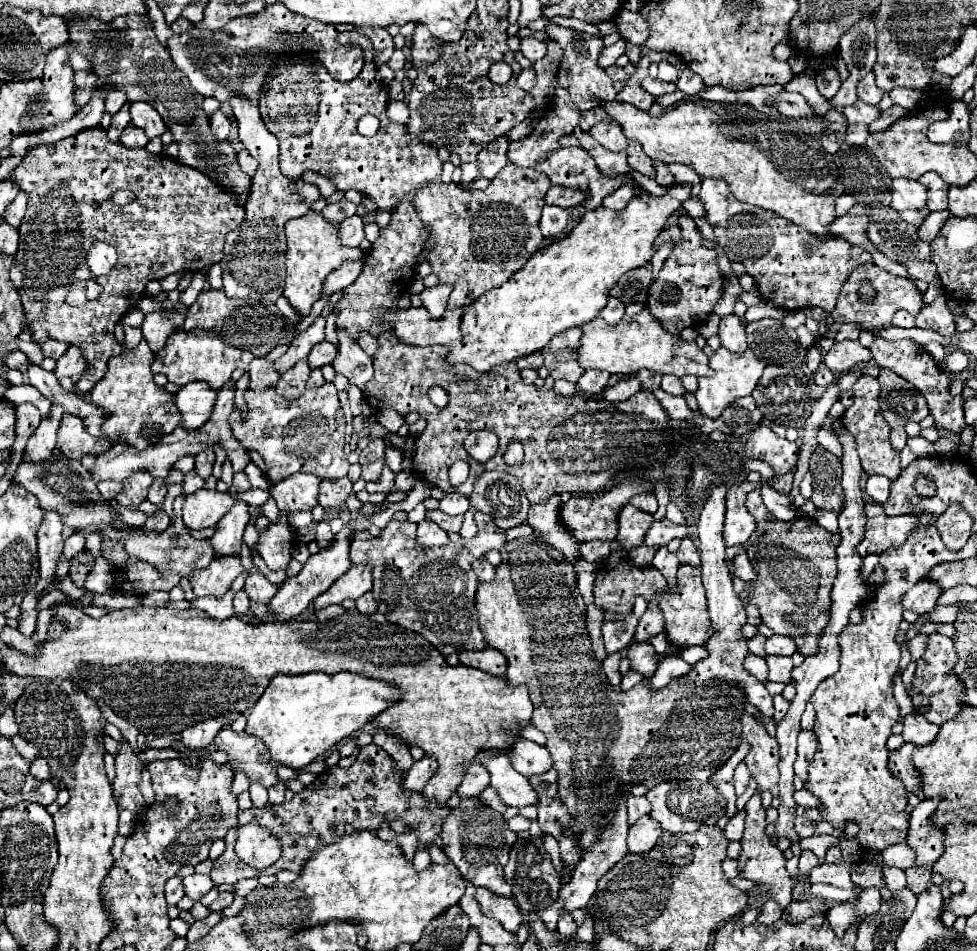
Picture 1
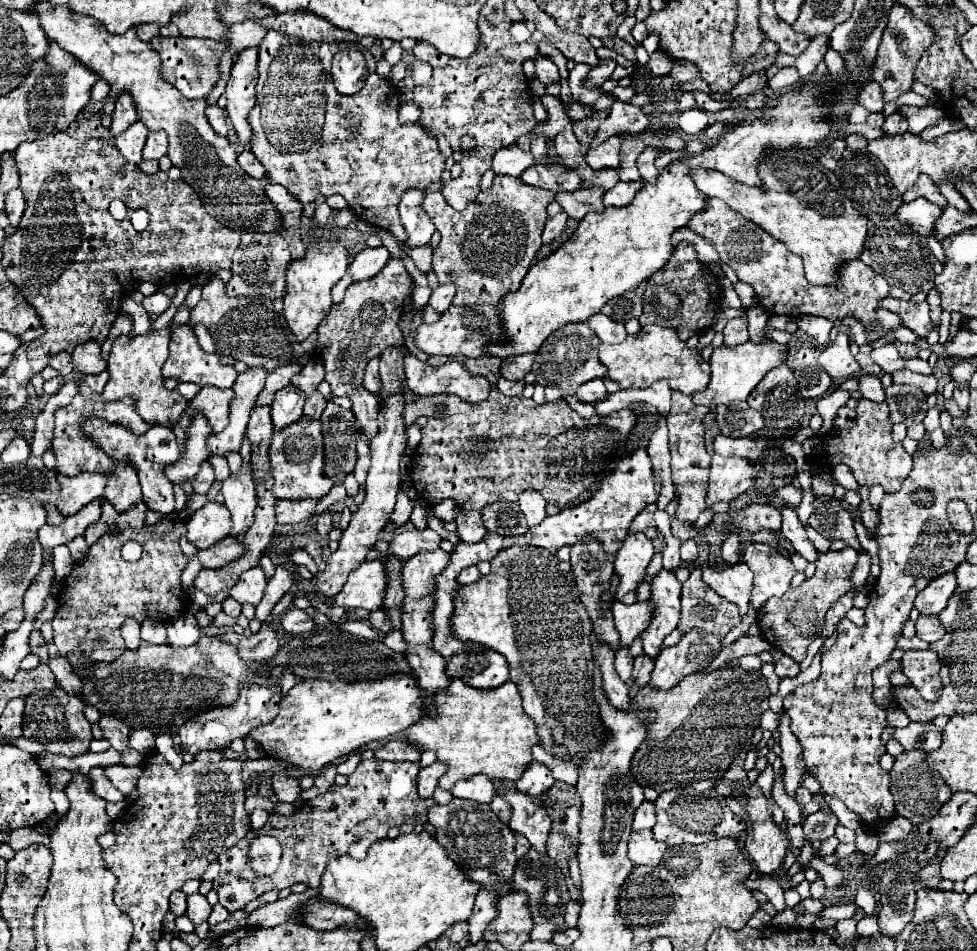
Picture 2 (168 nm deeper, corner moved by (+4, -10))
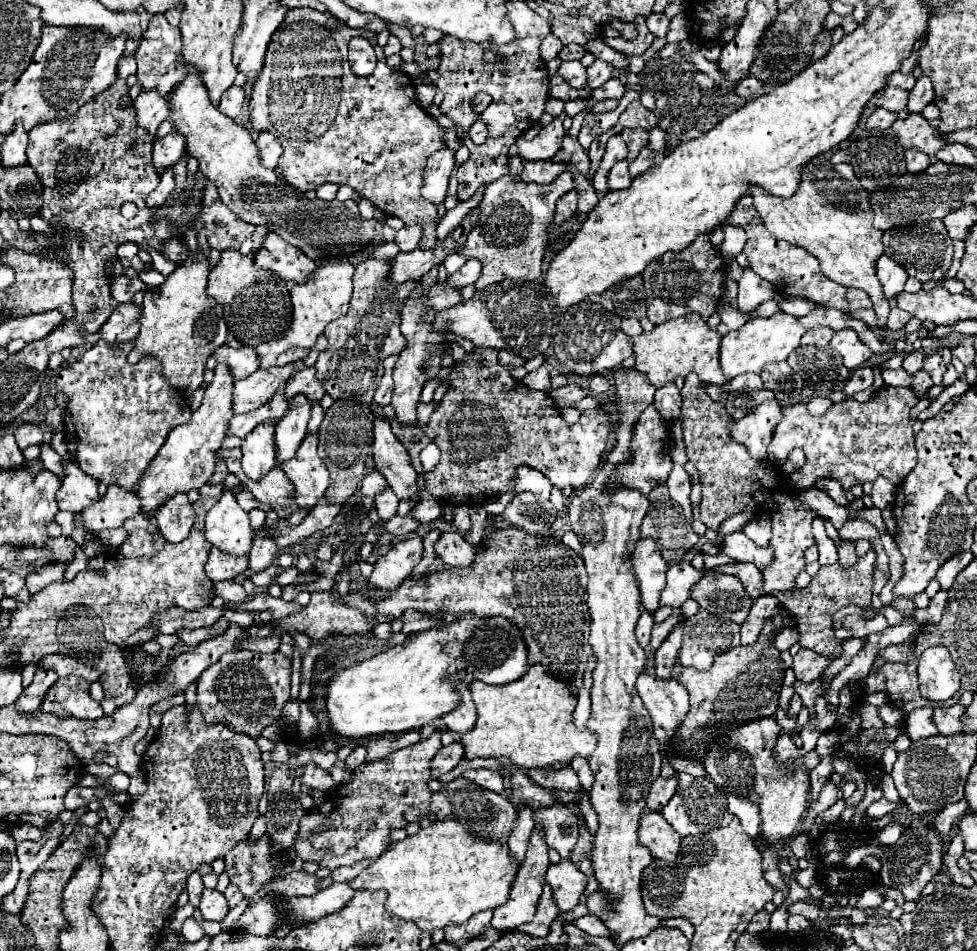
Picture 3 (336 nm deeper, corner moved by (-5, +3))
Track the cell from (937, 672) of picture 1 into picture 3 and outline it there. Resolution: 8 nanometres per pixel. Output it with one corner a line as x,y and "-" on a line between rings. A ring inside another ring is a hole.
943,646
927,648
919,658
919,690
925,700
945,702
959,690
959,672

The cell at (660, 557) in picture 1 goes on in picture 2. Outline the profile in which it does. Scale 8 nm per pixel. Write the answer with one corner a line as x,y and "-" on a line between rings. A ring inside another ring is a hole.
672,569
658,571
650,581
650,607
652,619
650,625
642,631
642,647
644,653
656,657
660,653
660,645
668,633
672,633
678,625
680,617
680,581
676,579

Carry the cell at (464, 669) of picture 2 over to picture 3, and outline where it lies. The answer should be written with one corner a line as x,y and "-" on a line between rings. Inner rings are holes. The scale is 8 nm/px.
463,614
455,622
407,636
387,652
339,670
327,686
331,730
343,738
419,730
461,704
457,690
461,682
467,686
475,680
493,686
509,684
519,680
527,668
527,646
511,620

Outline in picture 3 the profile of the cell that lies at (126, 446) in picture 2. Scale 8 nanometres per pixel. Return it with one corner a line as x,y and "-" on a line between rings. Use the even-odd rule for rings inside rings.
187,494
173,496
159,508
157,512
157,532
167,540
167,542
183,542
185,536
191,532
193,522
195,522
195,510
191,508
191,502

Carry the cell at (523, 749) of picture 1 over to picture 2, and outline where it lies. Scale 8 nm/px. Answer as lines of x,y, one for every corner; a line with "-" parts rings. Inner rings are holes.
530,761
528,767
524,769
522,777
516,781
516,787
530,797
538,797
546,789
550,789
552,783
554,783
554,777
552,777
550,769
538,761

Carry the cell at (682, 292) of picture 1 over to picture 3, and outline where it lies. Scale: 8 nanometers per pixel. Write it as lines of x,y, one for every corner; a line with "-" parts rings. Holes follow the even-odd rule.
699,236
691,248
681,252
665,252
659,260
653,260
643,270
643,286
645,286
645,304
647,318
653,324
661,324
687,312
699,312
703,320
707,320
721,300
721,282
725,280
727,266
723,262
721,252
711,244
709,236

